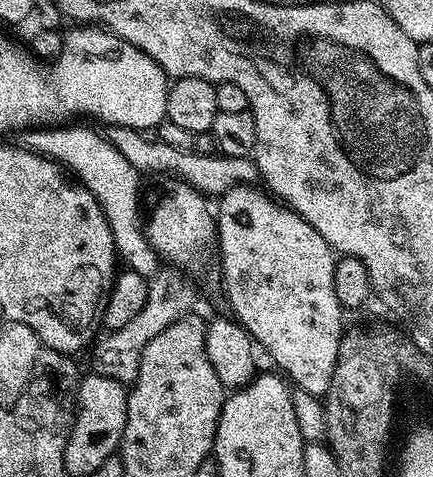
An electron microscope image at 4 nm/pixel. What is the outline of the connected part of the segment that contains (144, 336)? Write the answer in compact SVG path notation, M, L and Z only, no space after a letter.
M166 265L163 266L157 273L153 275L153 277L149 280L150 288L148 289L148 301L144 301L144 309L140 309L140 313L136 313L136 317L132 317L132 321L128 321L128 325L124 325L120 329L116 331L109 330L106 333L106 337L104 339L99 338L97 342L93 344L92 352L94 351L94 356L91 357L90 363L92 366L93 374L99 375L100 377L112 377L116 381L120 381L121 383L130 385L133 384L134 379L138 376L138 370L140 369L140 357L144 353L144 345L148 341L152 341L152 337L156 337L156 333L164 333L164 329L168 329L168 325L172 325L177 321L177 319L182 319L184 316L191 314L195 310L194 302L198 299L198 291L194 288L194 283L192 280L189 279L187 272L185 270L179 269L173 265Z

